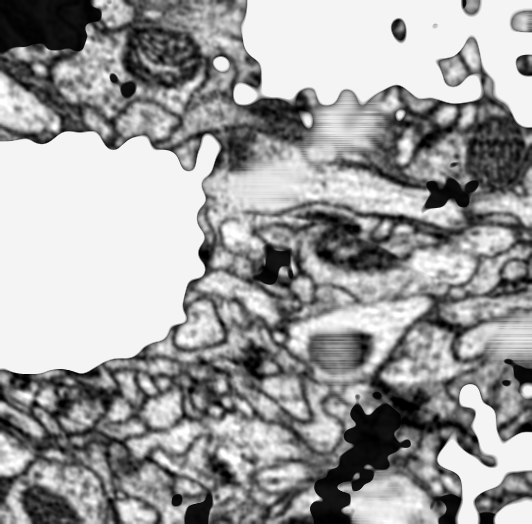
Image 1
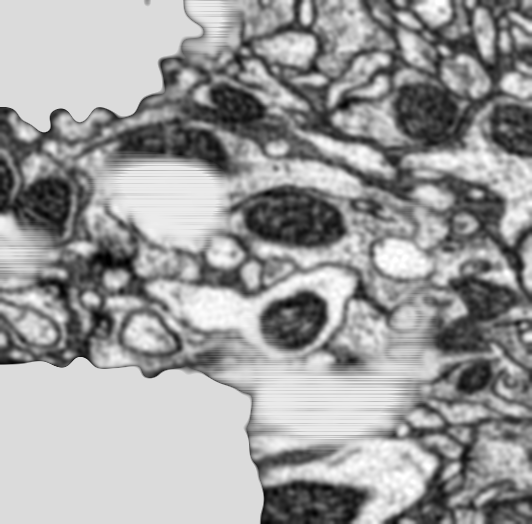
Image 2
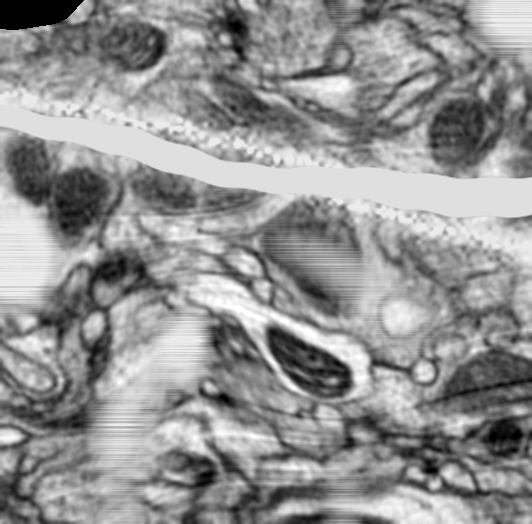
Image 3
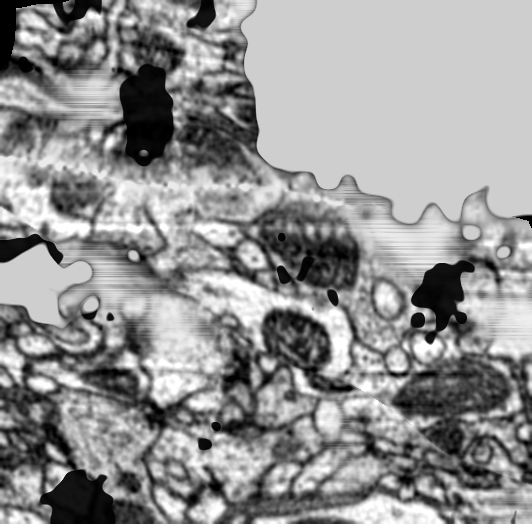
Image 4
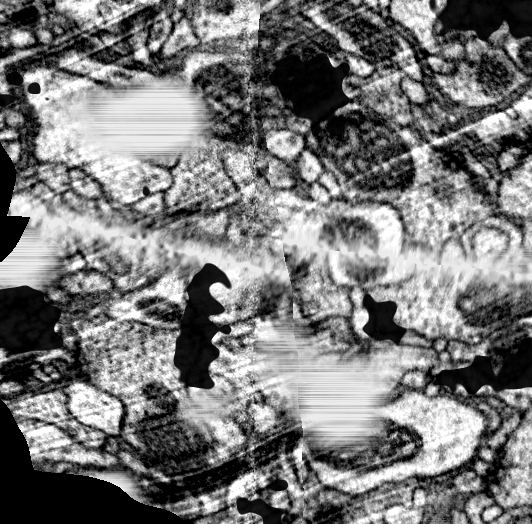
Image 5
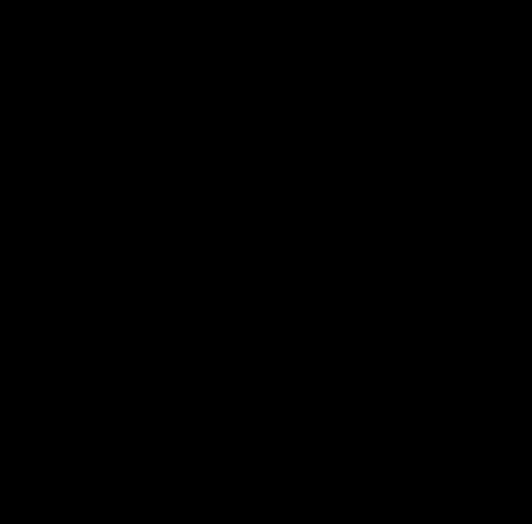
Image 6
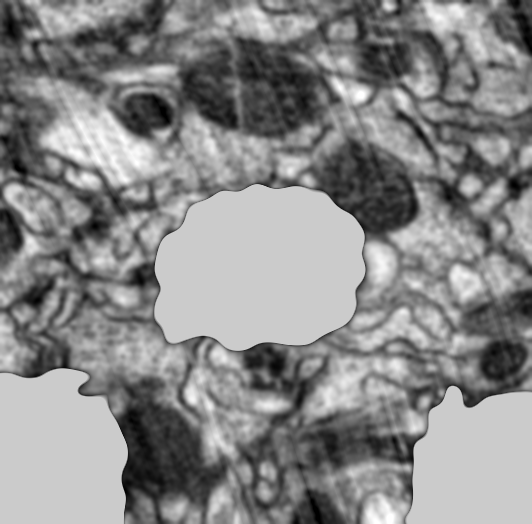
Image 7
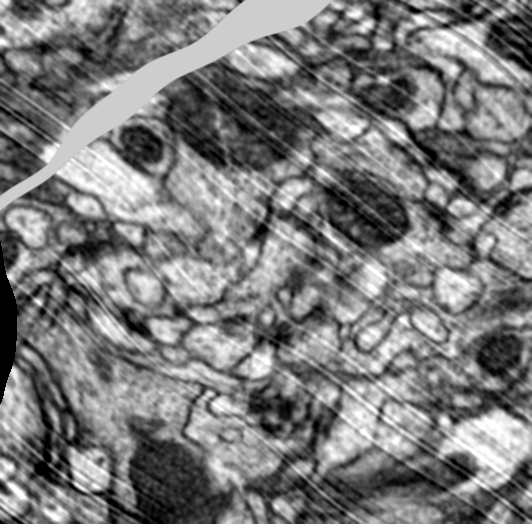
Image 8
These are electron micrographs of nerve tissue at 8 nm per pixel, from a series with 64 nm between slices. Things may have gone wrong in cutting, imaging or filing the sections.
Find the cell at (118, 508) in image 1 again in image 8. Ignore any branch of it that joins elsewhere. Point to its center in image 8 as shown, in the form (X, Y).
(92, 471)

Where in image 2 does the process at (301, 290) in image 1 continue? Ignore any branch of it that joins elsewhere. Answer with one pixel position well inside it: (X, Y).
(251, 272)

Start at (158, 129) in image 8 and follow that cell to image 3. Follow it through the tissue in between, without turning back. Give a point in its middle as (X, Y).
(81, 195)

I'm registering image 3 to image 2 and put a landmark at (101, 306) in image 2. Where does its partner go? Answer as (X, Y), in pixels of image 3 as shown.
(102, 323)

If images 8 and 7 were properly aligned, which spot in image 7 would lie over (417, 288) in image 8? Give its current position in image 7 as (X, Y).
(424, 281)

